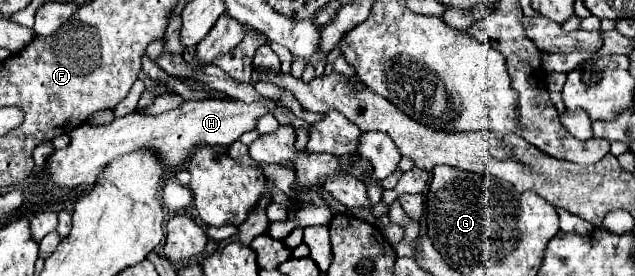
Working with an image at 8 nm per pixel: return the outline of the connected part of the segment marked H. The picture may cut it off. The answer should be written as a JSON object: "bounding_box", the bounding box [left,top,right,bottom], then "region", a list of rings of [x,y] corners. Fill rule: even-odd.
{"bounding_box":[35,100,273,188],"region":[[[203,100],[203,102],[183,102],[179,108],[163,112],[159,116],[143,116],[139,112],[127,114],[123,118],[115,118],[111,124],[93,126],[83,122],[79,128],[71,132],[71,142],[63,150],[53,150],[53,154],[45,160],[45,164],[35,172],[35,176],[43,176],[41,184],[51,184],[53,188],[77,188],[93,184],[97,174],[113,160],[115,156],[151,148],[155,150],[169,168],[183,166],[189,154],[195,152],[199,144],[209,146],[231,146],[243,132],[253,130],[259,116],[269,114],[273,108],[271,100],[261,100],[255,104],[245,104],[241,100]]]}

